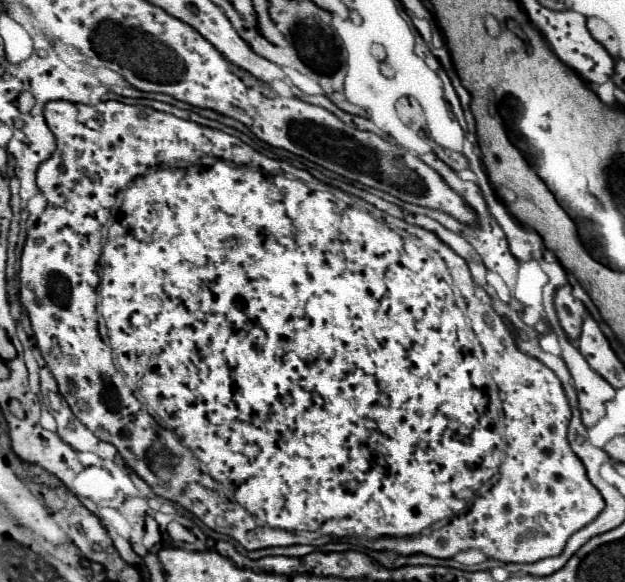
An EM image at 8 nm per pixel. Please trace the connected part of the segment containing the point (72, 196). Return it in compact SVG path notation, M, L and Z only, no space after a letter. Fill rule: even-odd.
M49 101L49 103L47 103L47 105L45 105L45 121L47 121L47 127L49 127L49 129L51 129L51 131L53 131L53 135L55 135L55 139L57 139L57 149L55 149L55 153L53 153L53 155L51 155L51 157L49 157L49 159L47 159L47 161L43 161L43 163L41 163L41 165L39 165L39 169L37 169L37 187L38 187L38 188L39 188L39 190L40 190L40 192L41 192L41 195L45 195L45 199L47 199L47 203L49 203L49 205L47 205L47 207L45 207L45 211L43 211L43 213L41 213L41 217L39 217L39 221L37 221L37 225L35 225L35 227L33 227L33 229L29 229L29 233L27 233L27 241L25 241L25 247L23 247L23 255L21 255L21 271L19 271L19 281L21 281L21 291L19 291L19 297L21 297L21 305L23 305L23 307L25 307L25 311L27 311L27 315L29 315L29 319L31 319L31 327L33 327L33 335L35 335L35 341L37 341L37 347L39 347L39 349L41 349L41 355L43 355L43 359L45 359L45 361L47 361L47 367L49 367L49 369L51 369L51 373L53 373L53 377L55 377L55 379L57 379L57 385L59 385L59 393L61 393L61 395L63 395L63 397L65 397L65 401L67 401L67 405L69 405L69 407L71 407L71 411L73 411L73 415L75 415L75 417L77 417L77 419L79 419L79 421L81 421L81 423L83 423L83 425L87 425L87 429L91 429L91 431L93 431L93 433L95 433L95 435L97 435L97 437L99 437L99 439L101 439L101 441L107 441L107 443L113 443L113 445L115 445L115 447L117 447L117 451L119 451L119 455L121 455L121 457L123 457L123 459L125 459L125 463L127 463L127 465L129 465L129 467L131 467L131 469L133 469L133 471L135 471L135 473L137 473L137 475L139 475L139 477L141 477L141 479L143 479L143 481L145 481L145 483L147 483L147 485L149 485L149 487L151 487L151 489L153 489L153 493L155 493L155 495L159 495L159 497L165 497L165 499L169 499L169 501L175 501L175 503L179 503L179 505L181 505L181 507L185 507L185 509L187 509L187 511L191 511L191 513L193 513L193 515L197 515L197 517L199 517L199 519L201 519L201 521L203 521L203 523L205 523L205 525L207 525L207 527L209 527L209 529L213 529L213 531L219 531L219 533L225 533L225 535L231 535L231 537L233 537L233 539L235 539L235 541L237 541L237 543L241 543L241 545L243 545L243 547L245 547L245 549L247 549L247 551L255 551L255 549L263 549L263 547L275 547L275 545L281 545L281 547L285 547L285 545L295 545L295 544L301 544L301 533L299 533L299 531L317 531L317 533L321 533L321 535L315 535L315 533L305 533L305 537L307 537L307 543L303 543L303 545L314 545L314 546L315 546L315 547L319 547L319 546L322 546L322 545L323 545L323 543L328 543L328 542L332 542L332 541L334 541L334 539L333 539L333 537L347 537L347 535L363 535L363 547L364 547L364 548L367 548L367 549L371 549L371 550L375 550L375 551L389 551L389 552L394 552L394 553L401 553L401 555L413 555L413 553L423 553L423 555L431 555L431 557L439 557L439 559L451 559L451 557L453 557L453 555L455 555L455 553L459 553L459 551L465 551L465 549L481 549L481 551L483 551L483 553L485 553L485 555L487 555L487 557L491 557L491 559L499 559L499 561L503 561L503 563L535 563L535 561L539 561L539 559L545 559L545 557L553 557L553 555L559 555L559 553L561 553L561 551L563 551L563 547L565 547L565 543L567 543L567 539L569 539L569 537L571 537L571 535L573 535L573 533L575 533L575 531L579 531L579 529L583 529L583 527L585 527L585 525L589 525L589 523L591 523L591 521L593 521L593 519L595 519L595 517L597 517L597 515L599 515L599 513L601 513L601 511L603 511L603 507L605 507L605 501L603 501L603 497L601 497L601 493L599 493L599 491L597 491L597 489L595 489L595 487L593 487L593 485L591 485L591 481L589 481L589 479L587 479L587 475L585 475L585 467L583 467L583 463L581 463L581 461L579 461L579 457L575 457L575 453L573 453L573 451L571 451L571 447L569 447L569 441L567 441L567 425L569 425L569 419L571 419L571 409L569 409L569 401L567 401L567 397L565 397L565 391L563 391L563 387L561 387L561 381L559 381L559 379L557 379L557 375L555 375L555 373L553 373L553 371L551 371L551 369L549 369L549 367L545 367L545 365L543 365L543 363L541 363L541 361L537 361L537 359L533 359L533 357L529 357L529 355L525 355L525 353L521 353L521 351L519 351L519 349L517 349L517 345L515 345L515 341L513 341L513 335L511 335L511 331L509 331L509 329L507 329L507 327L505 327L505 323L503 323L503 321L501 321L501 317L499 317L499 315L497 315L497 313L495 313L495 311L493 311L493 307L491 307L491 299L489 299L489 295L487 295L487 293L485 293L485 289L481 289L481 287L479 287L479 285L475 285L475 283L473 283L473 279L471 279L471 273L469 273L469 267L467 267L467 263L465 263L465 259L461 259L461 257L459 257L459 255L457 255L457 253L455 253L455 251L451 251L451 249L449 249L449 247L447 247L447 245L445 245L445 243L443 243L443 241L439 241L439 239L437 239L437 235L433 235L433 233L431 233L431 231L425 231L425 229L421 229L421 227L415 227L415 225L407 225L407 223L405 223L405 221L401 221L401 219L398 219L398 218L395 218L395 217L393 217L393 216L391 216L391 215L389 215L389 214L387 214L387 213L385 213L385 212L383 212L383 211L381 211L381 210L379 210L379 209L377 209L377 208L376 208L376 207L375 207L375 206L373 206L373 205L371 205L371 204L370 204L370 203L367 203L367 202L366 202L366 201L364 201L364 200L362 200L362 199L360 199L360 198L358 198L358 197L356 197L356 196L353 196L353 195L350 195L350 194L348 194L348 193L346 193L346 192L344 192L344 191L342 191L342 190L340 190L340 189L339 189L339 188L336 188L336 187L333 187L333 186L330 186L330 185L327 185L327 184L325 184L325 183L323 183L323 182L321 182L321 181L319 181L319 180L317 180L317 179L316 179L316 178L314 178L314 177L313 177L313 176L312 176L312 175L309 175L309 173L307 173L307 171L299 171L299 169L298 169L298 168L296 168L296 167L294 167L294 166L292 166L292 165L291 165L291 164L290 164L290 163L288 163L288 162L287 162L287 161L282 161L282 160L279 160L279 159L270 159L270 158L268 158L268 157L266 157L266 156L265 156L265 155L263 155L263 154L261 154L261 153L257 153L257 151L253 151L253 149L251 149L251 147L249 147L249 145L245 145L245 143L243 143L243 141L241 141L241 139L237 139L237 137L233 137L233 135L227 135L227 133L223 133L223 131L217 131L217 129L209 129L209 127L203 127L203 125L197 125L197 123L193 123L193 121L185 121L185 119L177 119L177 117L175 117L175 115L171 115L171 113L161 113L161 111L155 111L155 109L149 109L149 107L141 107L141 105L125 105L125 103L119 103L119 101L103 101L103 103L97 103L97 105L81 105L81 103L69 103L69 101ZM205 157L215 157L215 159L217 159L217 161L213 161L213 165L207 165L207 161L205 161ZM484 484L487 484L487 485L488 485L488 487L489 487L489 491L487 491L487 493L483 493L483 495L477 495L477 493L480 493L480 492L481 492L481 488L482 488L482 485L483 485L483 486L484 486ZM439 519L449 519L449 523L447 523L447 524L442 524L442 525L440 525L440 526L435 526L435 527L431 527L431 525L433 525L433 523L435 523L435 521L439 521ZM421 527L431 527L431 528L430 528L430 531L428 531L428 532L427 532L427 533L423 533L423 534L422 534L422 533L421 533L421 531L423 531L423 529L421 529Z

